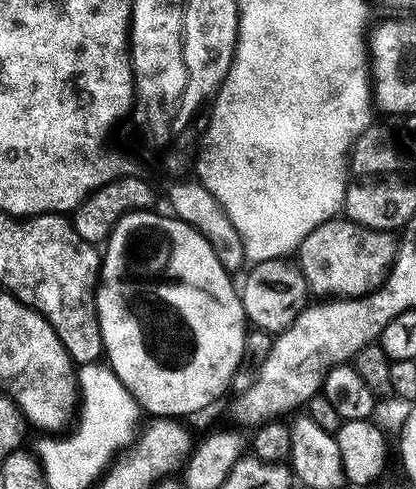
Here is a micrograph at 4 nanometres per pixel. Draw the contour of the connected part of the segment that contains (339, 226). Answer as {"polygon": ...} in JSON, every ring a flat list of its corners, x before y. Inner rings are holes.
{"polygon":[[346,218,327,220,306,236,297,249,297,267,303,273,307,291,315,298,368,296,380,288,387,269,395,263,396,241,391,232,362,228]]}

